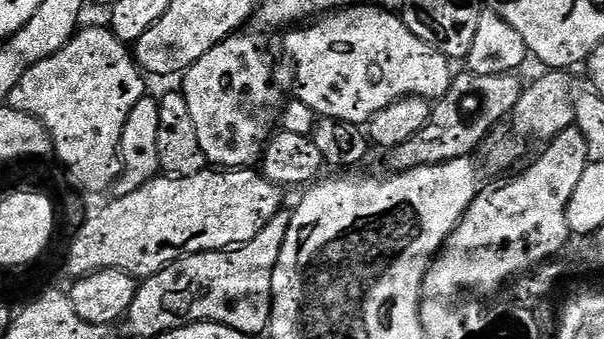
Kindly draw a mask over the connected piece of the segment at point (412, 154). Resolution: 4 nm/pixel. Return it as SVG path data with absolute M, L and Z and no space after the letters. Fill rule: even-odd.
M469 70L459 71L450 83L449 90L438 97L437 111L431 115L428 126L424 126L420 134L408 138L408 142L389 149L387 156L390 157L386 164L390 168L387 169L391 173L407 172L420 166L443 164L465 156L473 157L487 143L488 137L495 131L493 128L505 116L507 119L513 113L516 102L520 102L524 89L524 80L520 77L512 72L476 74Z

